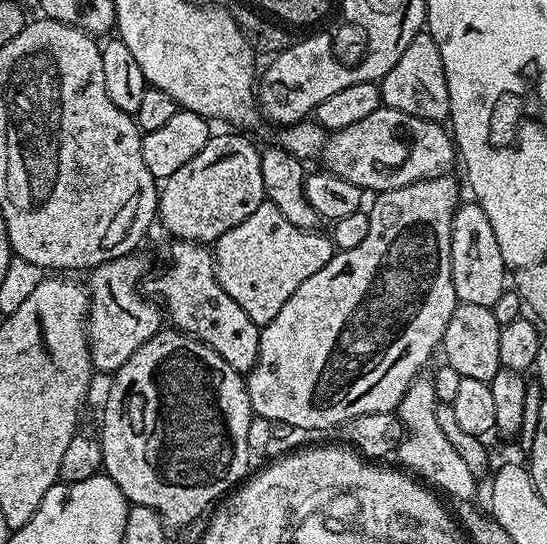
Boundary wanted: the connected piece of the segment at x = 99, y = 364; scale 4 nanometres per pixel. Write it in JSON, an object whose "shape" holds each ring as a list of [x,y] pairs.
{"shape":[[[131,253],[101,263],[89,272],[88,294],[90,297],[90,314],[88,316],[88,334],[90,337],[90,359],[95,372],[113,373],[164,327],[164,311],[153,298],[145,299],[138,295],[138,278],[146,271],[146,263],[141,254]]]}

